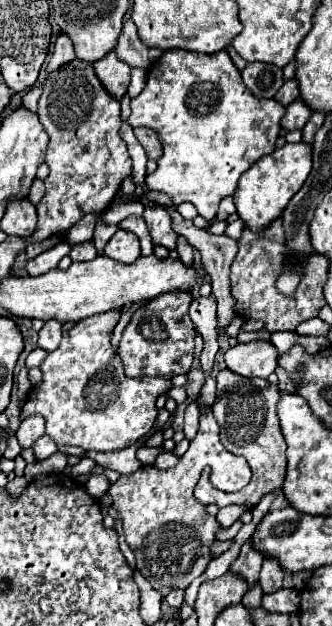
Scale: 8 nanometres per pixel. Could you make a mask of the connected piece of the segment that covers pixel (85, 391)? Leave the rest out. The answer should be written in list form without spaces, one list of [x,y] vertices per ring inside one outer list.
[[[101,313],[93,315],[91,319],[79,321],[71,331],[63,333],[61,345],[47,355],[41,363],[43,383],[29,391],[29,397],[21,409],[19,419],[27,419],[31,415],[43,415],[47,435],[53,437],[57,445],[75,445],[85,451],[119,451],[125,449],[143,435],[147,435],[157,419],[155,401],[159,395],[165,395],[171,389],[169,379],[129,379],[123,373],[123,365],[119,355],[111,349],[111,333],[119,321],[119,313]]]

